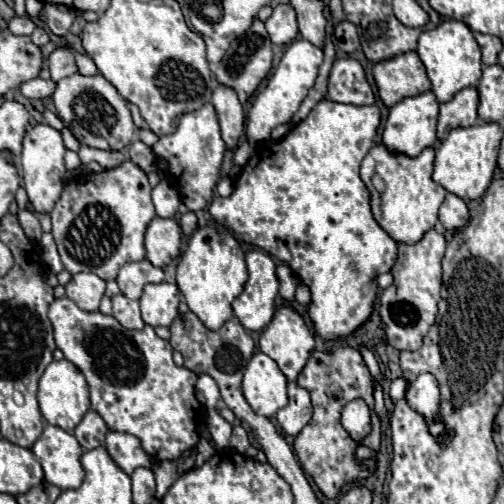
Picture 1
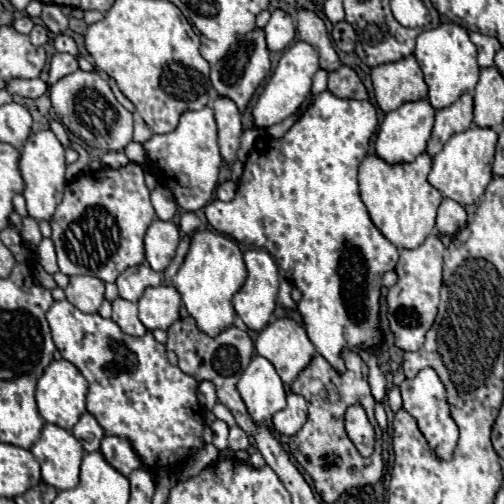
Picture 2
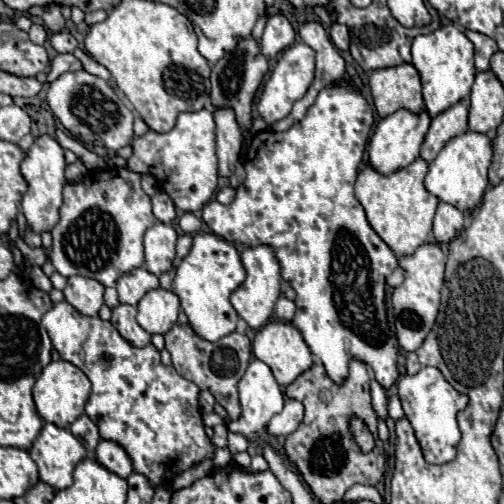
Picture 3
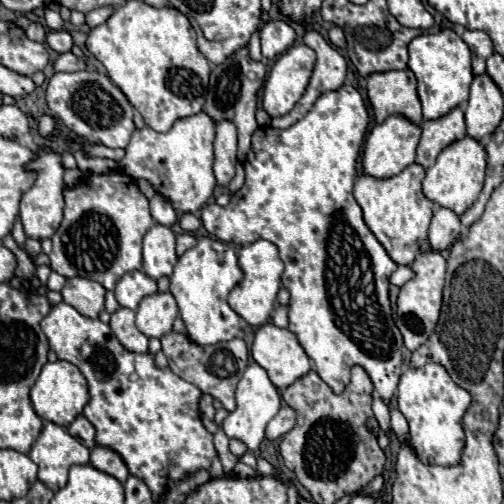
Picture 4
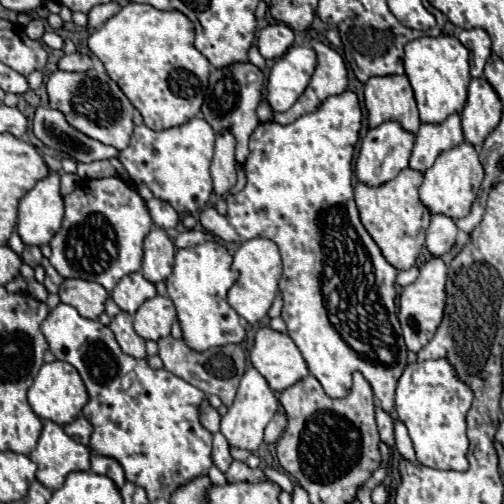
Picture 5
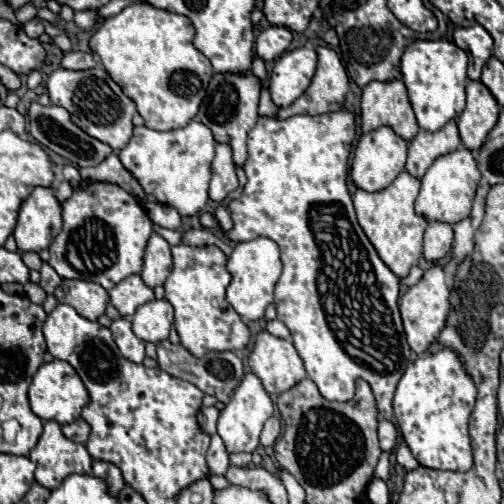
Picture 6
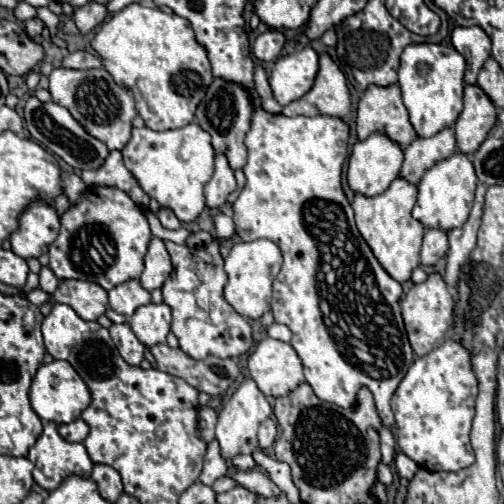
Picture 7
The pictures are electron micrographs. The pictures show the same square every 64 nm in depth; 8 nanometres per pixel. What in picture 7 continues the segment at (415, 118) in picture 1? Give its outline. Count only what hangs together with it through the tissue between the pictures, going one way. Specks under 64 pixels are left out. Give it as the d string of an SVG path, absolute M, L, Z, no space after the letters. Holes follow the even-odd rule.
M372 134L372 136L368 136L368 140L356 142L352 148L352 158L348 160L348 172L346 172L348 186L352 188L354 194L378 196L390 186L392 180L398 178L402 160L404 160L402 148L396 142L392 142L384 134Z

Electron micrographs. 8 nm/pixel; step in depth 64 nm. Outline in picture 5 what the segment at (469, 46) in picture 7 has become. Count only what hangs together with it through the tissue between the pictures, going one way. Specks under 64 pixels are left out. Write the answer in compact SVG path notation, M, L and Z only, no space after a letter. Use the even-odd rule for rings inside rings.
M472 28L472 30L462 30L456 38L470 50L470 76L480 78L484 64L492 54L488 32L484 32L482 28Z

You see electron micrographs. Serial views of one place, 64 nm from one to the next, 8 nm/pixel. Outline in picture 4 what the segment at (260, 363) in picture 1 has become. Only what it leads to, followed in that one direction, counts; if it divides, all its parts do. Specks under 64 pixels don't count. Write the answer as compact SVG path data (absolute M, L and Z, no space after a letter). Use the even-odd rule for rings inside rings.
M252 362L246 368L242 380L238 382L236 410L226 416L226 420L222 422L222 430L226 432L228 438L236 438L236 440L244 442L248 446L248 450L256 450L260 446L260 442L264 440L266 424L278 414L280 404L282 404L282 398L280 398L278 390L274 388L274 384L270 382L268 374L264 372L264 368L260 368L256 362Z

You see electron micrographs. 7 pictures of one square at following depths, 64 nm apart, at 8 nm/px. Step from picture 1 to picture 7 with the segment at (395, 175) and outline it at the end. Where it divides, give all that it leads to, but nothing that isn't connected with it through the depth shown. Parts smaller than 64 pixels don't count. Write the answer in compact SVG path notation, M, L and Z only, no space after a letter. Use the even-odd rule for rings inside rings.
M396 178L390 184L390 188L378 196L366 198L362 194L356 194L352 202L358 232L374 252L380 266L400 284L408 282L412 270L420 264L420 244L424 226L410 214L414 204L416 204L416 186L402 178Z

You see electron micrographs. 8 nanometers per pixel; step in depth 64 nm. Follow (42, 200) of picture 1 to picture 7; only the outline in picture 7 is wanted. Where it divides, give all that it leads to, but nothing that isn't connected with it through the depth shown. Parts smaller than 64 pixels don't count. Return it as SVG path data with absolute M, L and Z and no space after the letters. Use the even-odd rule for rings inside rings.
M32 202L20 216L20 228L10 236L12 252L20 258L38 258L46 254L60 230L60 218L54 206Z

